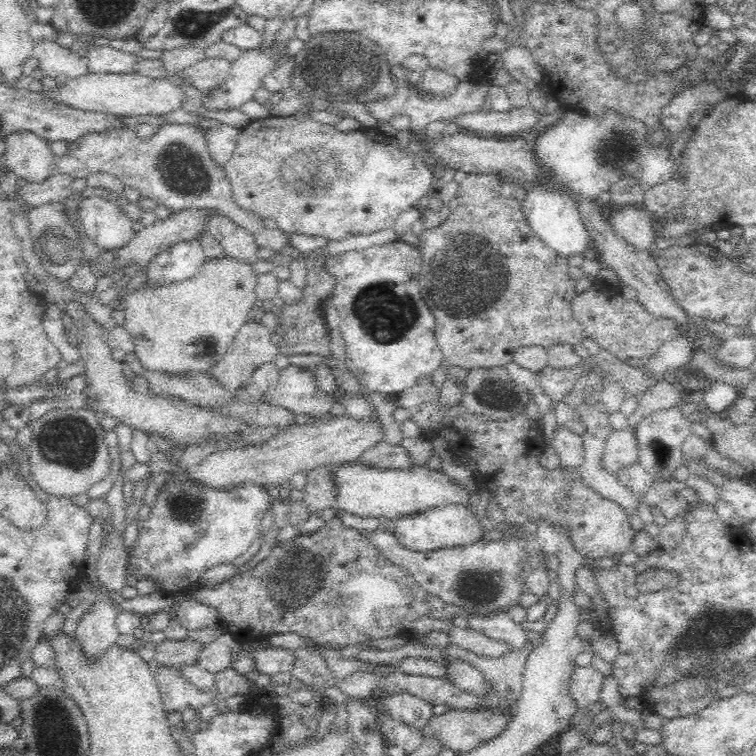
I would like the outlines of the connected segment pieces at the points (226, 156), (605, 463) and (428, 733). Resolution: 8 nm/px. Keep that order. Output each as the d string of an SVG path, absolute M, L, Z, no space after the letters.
M218 123L218 126L210 129L206 134L210 155L217 164L225 167L234 155L241 130L228 124Z
M633 427L613 430L606 440L601 465L612 474L629 464L638 462L638 451L635 443Z
M450 710L442 716L432 716L419 730L419 735L423 739L435 738L441 746L459 753L500 735L511 720L510 715L492 711Z

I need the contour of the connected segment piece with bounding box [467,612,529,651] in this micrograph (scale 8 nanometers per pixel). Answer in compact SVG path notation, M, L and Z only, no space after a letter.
M506 612L498 615L468 615L468 627L483 636L506 644L510 651L523 650L528 644L528 632L516 624Z

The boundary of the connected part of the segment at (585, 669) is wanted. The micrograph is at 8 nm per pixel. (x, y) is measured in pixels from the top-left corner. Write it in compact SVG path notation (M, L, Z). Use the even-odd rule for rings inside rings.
M591 664L576 666L569 678L570 695L579 711L587 710L600 701L600 691L605 677Z

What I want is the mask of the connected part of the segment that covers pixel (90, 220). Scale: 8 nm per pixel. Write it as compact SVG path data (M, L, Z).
M100 195L84 197L78 208L83 228L104 252L122 248L136 234L134 222L110 199Z

